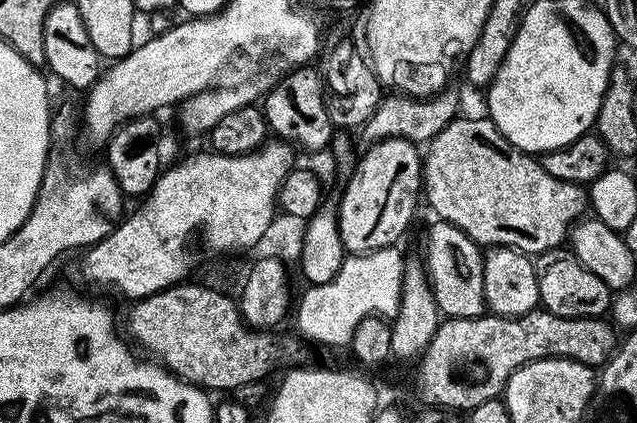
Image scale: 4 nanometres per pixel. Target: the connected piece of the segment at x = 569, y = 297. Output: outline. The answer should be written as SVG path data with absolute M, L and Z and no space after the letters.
M570 248L546 249L538 254L535 274L539 305L562 317L603 317L612 308L613 291Z

